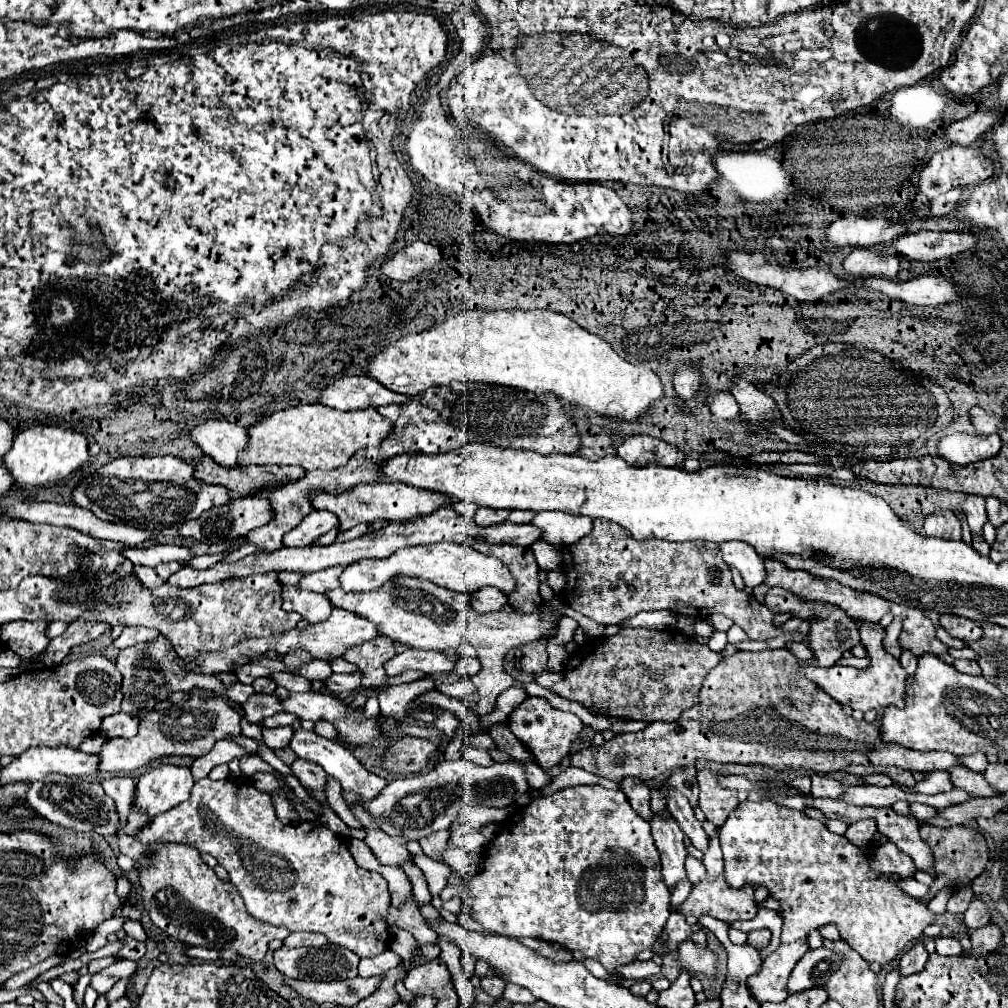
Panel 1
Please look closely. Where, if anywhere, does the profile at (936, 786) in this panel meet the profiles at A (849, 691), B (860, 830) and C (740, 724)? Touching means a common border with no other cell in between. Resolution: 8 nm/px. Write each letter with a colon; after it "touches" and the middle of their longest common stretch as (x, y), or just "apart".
A: apart
B: apart
C: touches (935, 770)

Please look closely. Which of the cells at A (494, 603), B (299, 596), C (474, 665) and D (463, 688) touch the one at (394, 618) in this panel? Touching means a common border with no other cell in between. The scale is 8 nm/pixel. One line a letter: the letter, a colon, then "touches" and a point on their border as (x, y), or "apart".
A: touches (483, 612)
B: touches (328, 599)
C: touches (480, 666)
D: touches (474, 689)

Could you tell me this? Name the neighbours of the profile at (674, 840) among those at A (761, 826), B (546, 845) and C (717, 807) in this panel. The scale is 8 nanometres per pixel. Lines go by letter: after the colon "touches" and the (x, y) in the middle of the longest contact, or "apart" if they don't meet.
A: apart
B: touches (659, 858)
C: apart

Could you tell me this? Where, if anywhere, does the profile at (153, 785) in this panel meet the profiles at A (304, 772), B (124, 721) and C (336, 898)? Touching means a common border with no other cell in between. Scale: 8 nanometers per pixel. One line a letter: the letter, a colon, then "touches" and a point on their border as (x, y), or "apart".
A: apart
B: apart
C: touches (176, 805)

